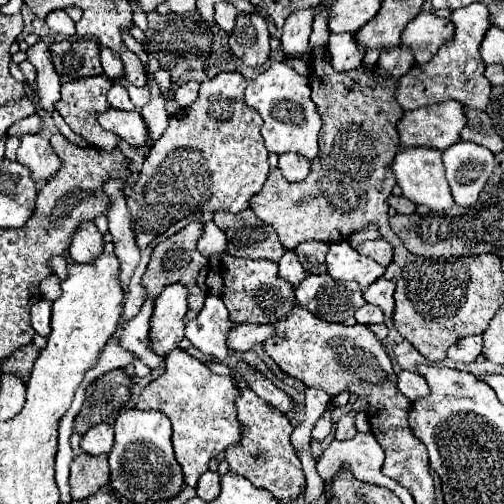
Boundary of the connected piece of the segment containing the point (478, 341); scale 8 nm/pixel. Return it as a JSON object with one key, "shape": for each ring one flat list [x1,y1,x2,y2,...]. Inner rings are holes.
{"shape":[[481,335,459,339,455,345,451,345,451,349,447,351,447,357,459,363,473,363,481,355,481,347,483,347]]}

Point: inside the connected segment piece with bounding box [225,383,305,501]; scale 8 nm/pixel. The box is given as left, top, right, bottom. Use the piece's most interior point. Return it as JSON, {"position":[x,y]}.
{"position":[265,456]}

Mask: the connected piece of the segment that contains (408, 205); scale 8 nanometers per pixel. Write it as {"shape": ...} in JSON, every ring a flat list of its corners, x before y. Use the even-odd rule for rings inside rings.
{"shape":[[391,195,391,199,389,199,387,203,389,203,389,207,393,207,397,213,403,213,403,215,415,213,415,205,413,205,409,199,405,199,405,197,395,197,395,195]]}

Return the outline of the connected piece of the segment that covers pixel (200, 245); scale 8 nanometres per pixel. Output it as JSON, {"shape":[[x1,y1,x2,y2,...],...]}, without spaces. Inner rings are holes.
{"shape":[[205,219,203,221,203,233,197,241,197,249,203,253,203,255,219,255,219,253,225,253,225,247,227,247,227,239,225,239,225,233,211,221,211,219]]}

